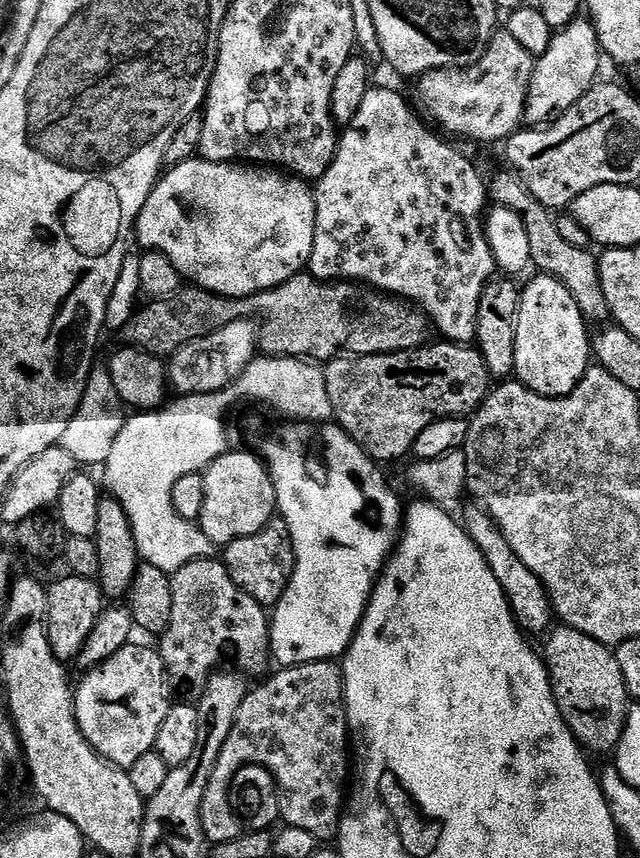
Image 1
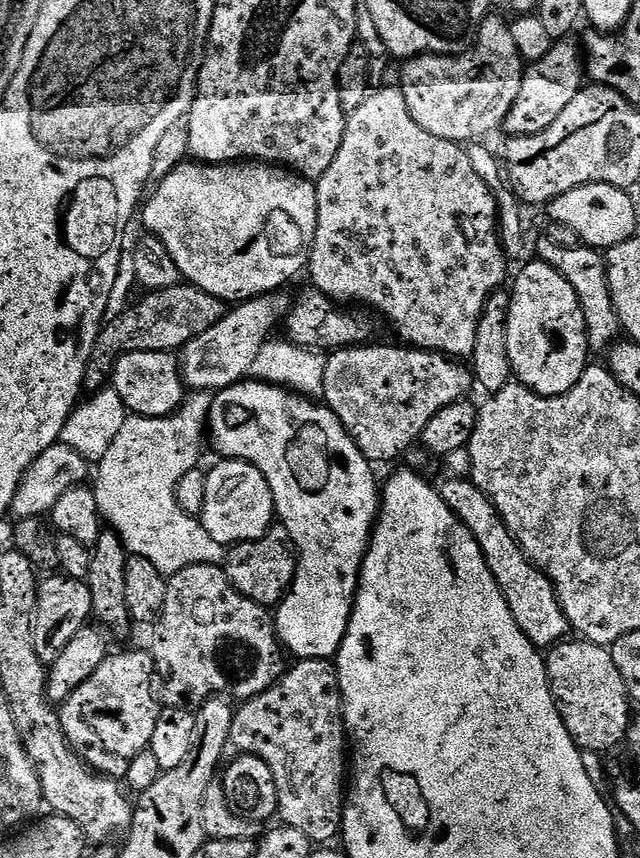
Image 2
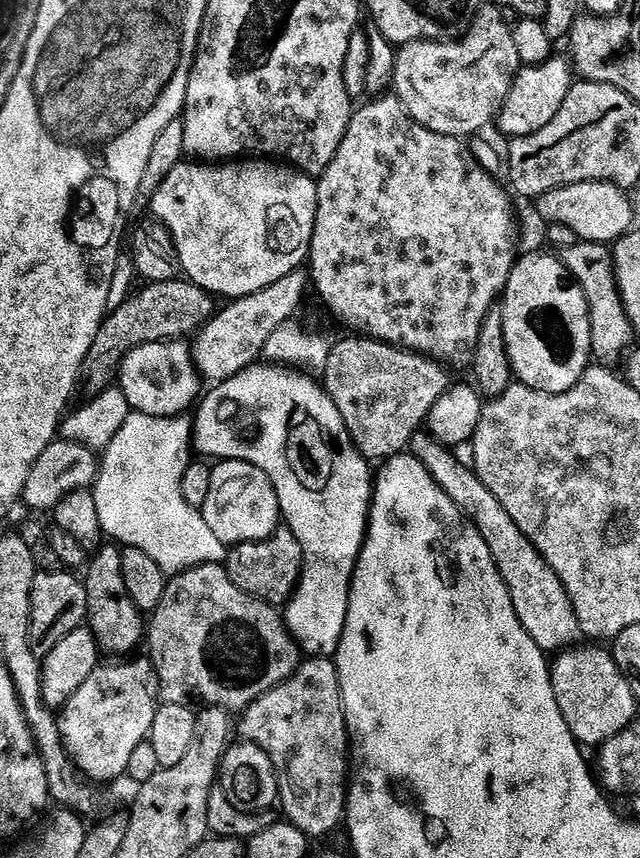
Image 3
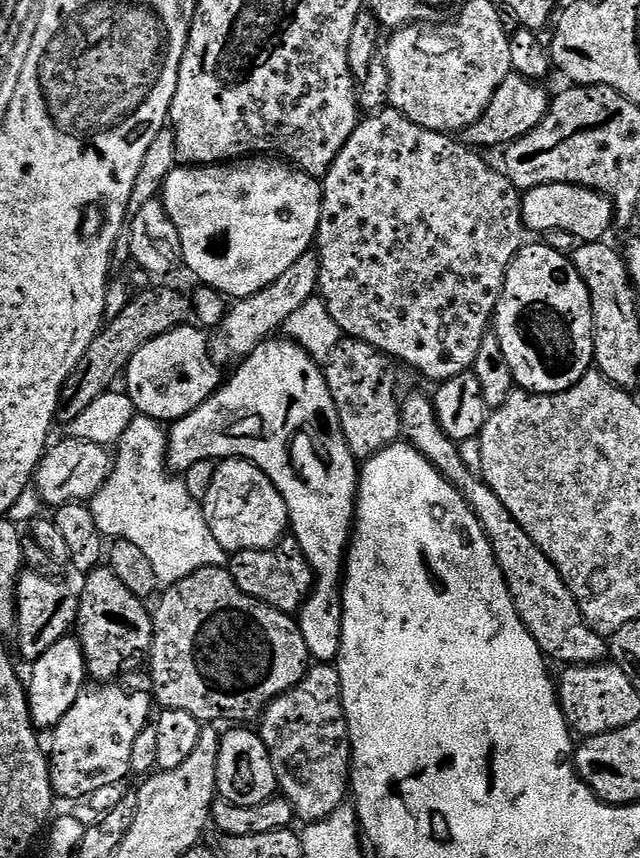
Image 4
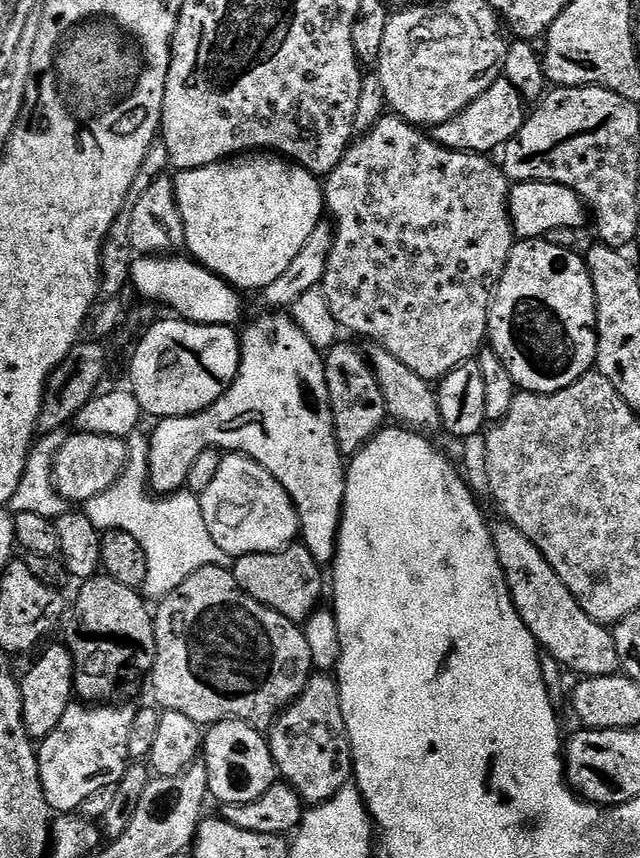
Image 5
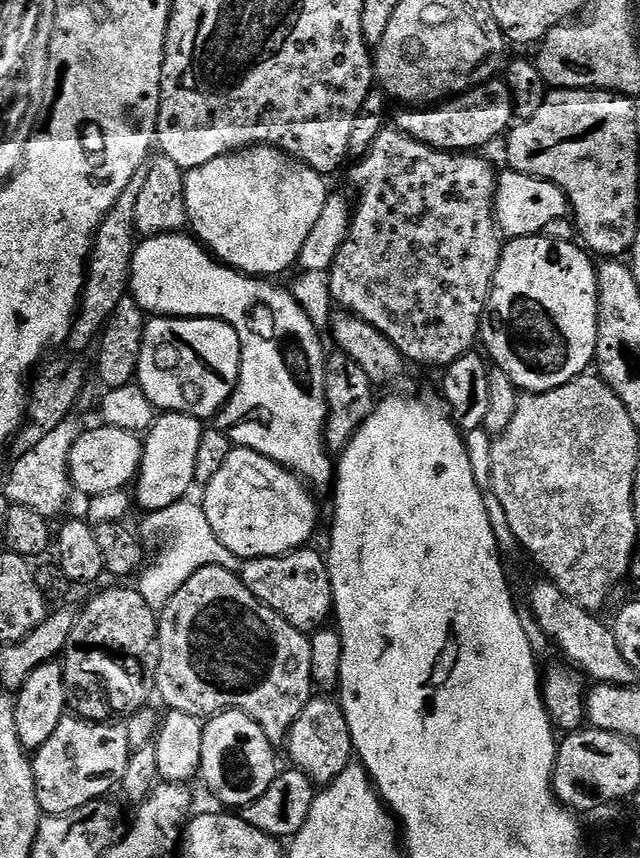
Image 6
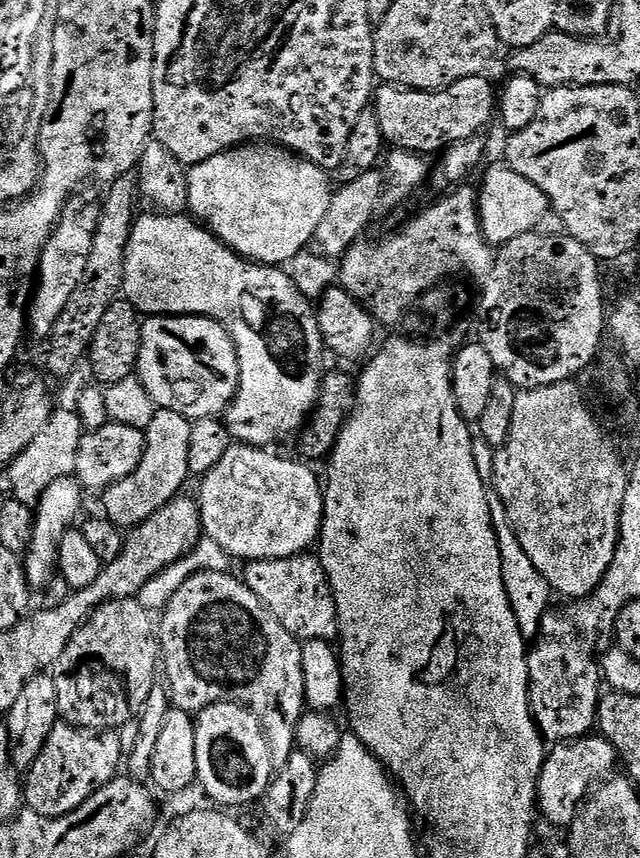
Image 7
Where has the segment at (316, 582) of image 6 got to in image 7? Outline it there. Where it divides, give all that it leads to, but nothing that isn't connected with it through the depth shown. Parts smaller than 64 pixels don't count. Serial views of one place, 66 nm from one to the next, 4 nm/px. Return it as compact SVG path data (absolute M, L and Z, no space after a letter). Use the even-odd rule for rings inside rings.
M301 554L290 558L273 560L250 560L243 565L242 579L260 601L267 606L270 614L294 634L301 642L306 640L326 640L336 642L340 639L340 615L326 570L319 555Z

